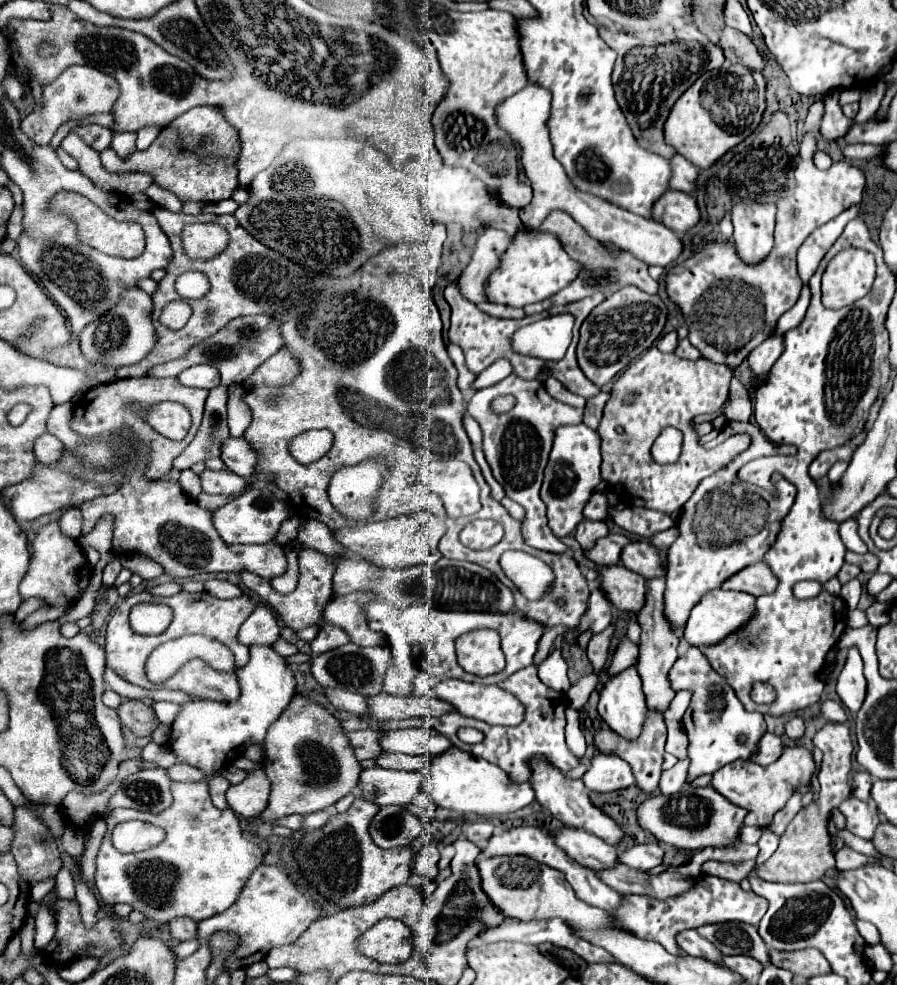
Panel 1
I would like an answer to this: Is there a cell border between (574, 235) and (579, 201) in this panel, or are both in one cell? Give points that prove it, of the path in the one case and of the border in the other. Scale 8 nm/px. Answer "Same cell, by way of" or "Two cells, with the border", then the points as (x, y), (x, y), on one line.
Two cells, with the border (562, 212), (566, 212), (566, 214), (568, 214), (568, 216), (571, 219), (574, 219), (592, 238), (595, 238), (596, 240), (603, 242), (607, 246)

